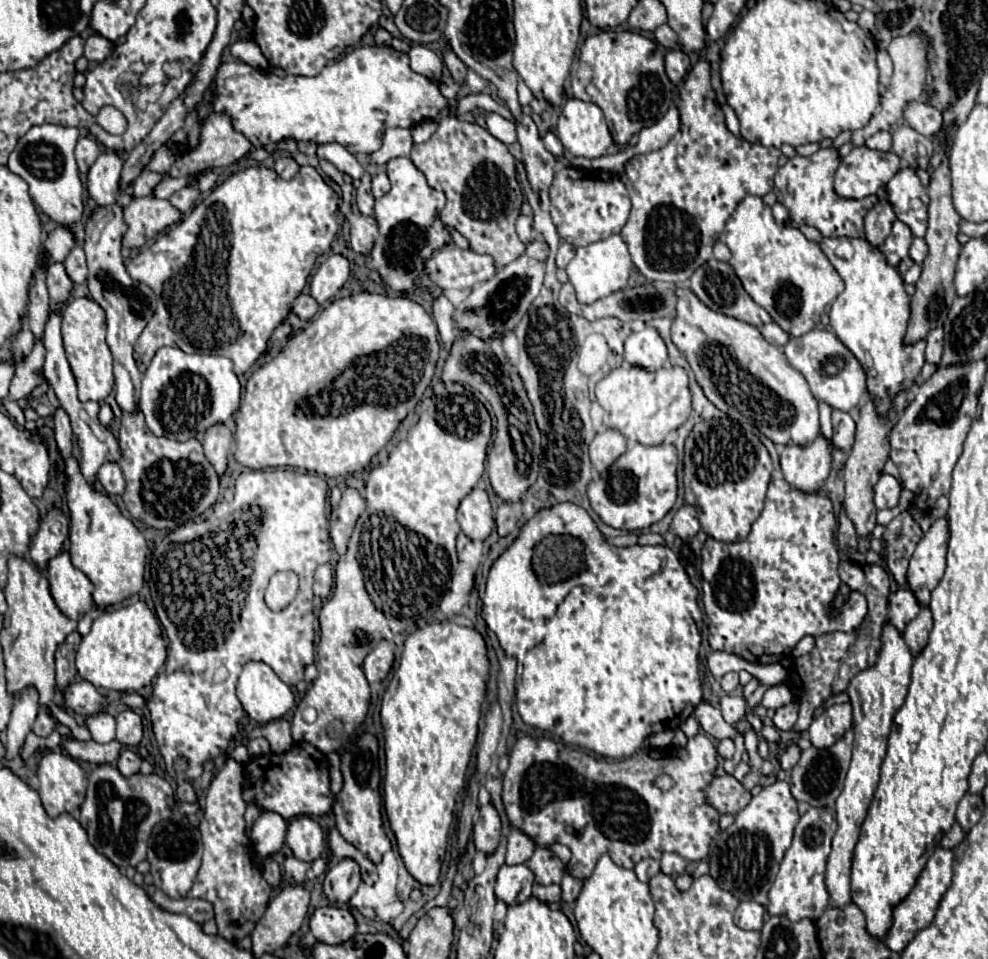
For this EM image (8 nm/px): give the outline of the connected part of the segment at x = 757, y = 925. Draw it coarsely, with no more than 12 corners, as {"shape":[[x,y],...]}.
{"shape":[[740,902],[734,924],[760,930],[764,908],[758,902]]}

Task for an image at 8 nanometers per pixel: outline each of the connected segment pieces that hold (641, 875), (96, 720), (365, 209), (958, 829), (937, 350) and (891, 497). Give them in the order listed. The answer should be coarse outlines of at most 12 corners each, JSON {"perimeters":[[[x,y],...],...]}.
{"perimeters":[[[644,858],[636,864],[638,880],[648,882],[660,872],[660,860]],[[108,712],[86,718],[94,742],[112,742],[116,720]],[[362,174],[356,202],[364,216],[374,214],[370,174]],[[956,824],[942,838],[944,848],[956,848],[964,840],[966,832]],[[944,330],[926,338],[926,362],[938,364],[944,352]],[[890,474],[876,484],[878,510],[898,506],[900,484]]]}

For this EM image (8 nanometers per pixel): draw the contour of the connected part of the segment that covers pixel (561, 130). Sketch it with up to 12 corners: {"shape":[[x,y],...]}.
{"shape":[[568,98],[558,138],[572,156],[600,158],[614,144],[594,102]]}

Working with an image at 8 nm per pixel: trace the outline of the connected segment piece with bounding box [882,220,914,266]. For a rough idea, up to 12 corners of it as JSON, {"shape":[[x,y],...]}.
{"shape":[[900,220],[882,244],[886,260],[894,266],[908,256],[912,232]]}

